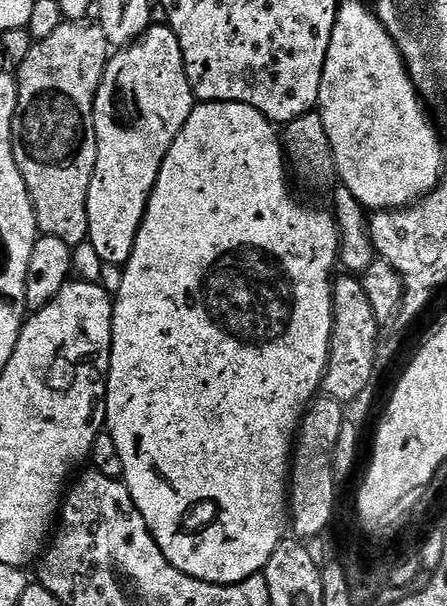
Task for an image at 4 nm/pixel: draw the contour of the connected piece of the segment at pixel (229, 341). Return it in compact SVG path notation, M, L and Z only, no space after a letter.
M203 103L194 106L191 117L183 125L179 137L171 145L163 165L159 169L159 177L155 181L155 189L149 198L145 216L141 222L139 233L135 237L135 249L125 264L121 275L121 288L115 291L113 305L113 344L111 345L111 361L109 362L109 379L105 382L105 421L107 432L114 439L117 458L122 461L123 482L131 493L143 521L147 521L147 529L155 537L163 557L175 565L184 575L201 579L205 583L242 583L247 577L260 575L264 572L271 553L283 542L287 535L287 496L291 486L291 456L295 450L295 436L300 428L306 410L315 396L322 390L325 382L325 370L329 360L329 346L333 336L333 281L339 267L340 235L336 232L336 220L328 210L316 211L313 207L304 207L293 200L289 192L290 176L287 174L287 160L283 154L282 140L279 131L263 113L259 113L251 105L242 103Z

